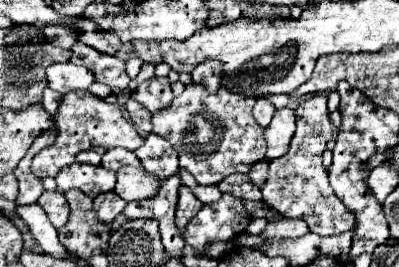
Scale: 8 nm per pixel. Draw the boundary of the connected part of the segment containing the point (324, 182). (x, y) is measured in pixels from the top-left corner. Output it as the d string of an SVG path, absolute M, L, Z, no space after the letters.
M314 94L306 102L302 102L296 110L298 128L292 138L290 150L270 162L270 174L266 184L262 186L262 200L282 214L284 218L300 218L308 224L310 232L316 232L320 236L332 236L340 232L348 232L354 228L356 218L352 218L352 210L340 202L340 198L334 194L334 190L328 184L328 172L322 164L322 154L330 140L336 140L338 128L330 122L328 110L326 110L326 96Z

